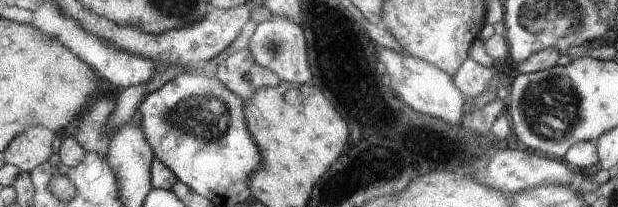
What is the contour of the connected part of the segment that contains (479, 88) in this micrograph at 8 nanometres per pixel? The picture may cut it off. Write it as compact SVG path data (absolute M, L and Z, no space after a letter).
M469 57L454 74L453 79L469 98L476 98L491 86L496 73L495 67L484 67Z

